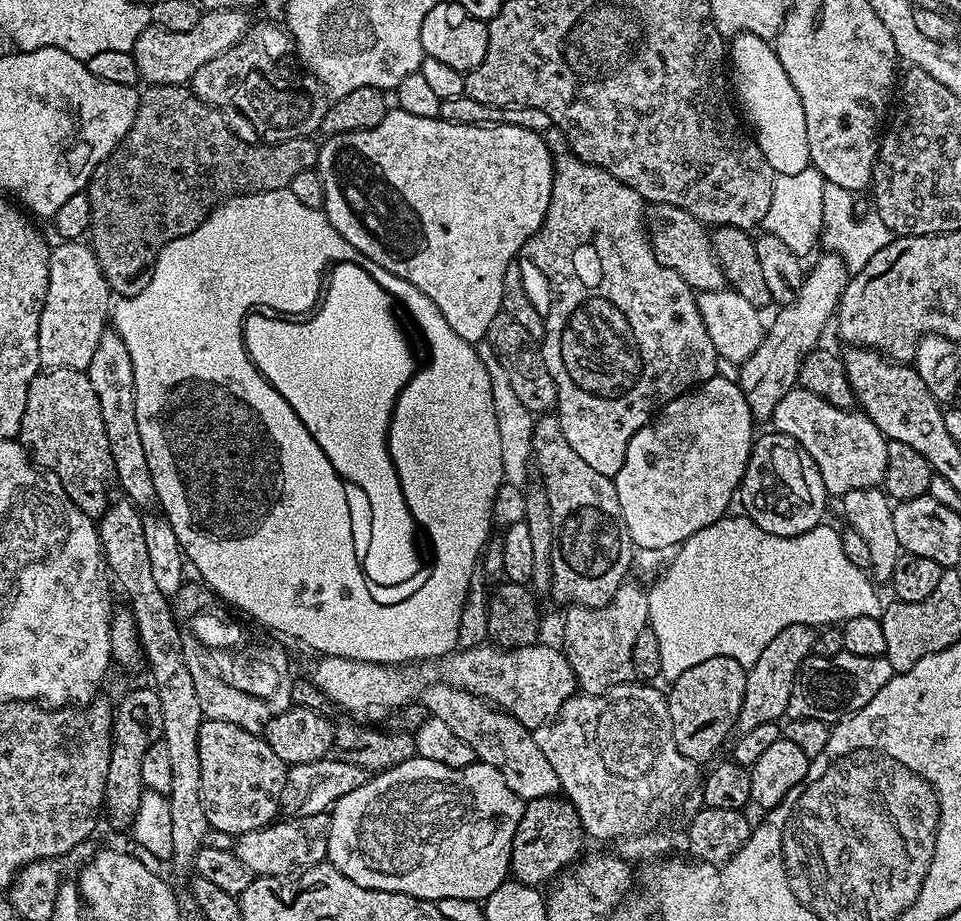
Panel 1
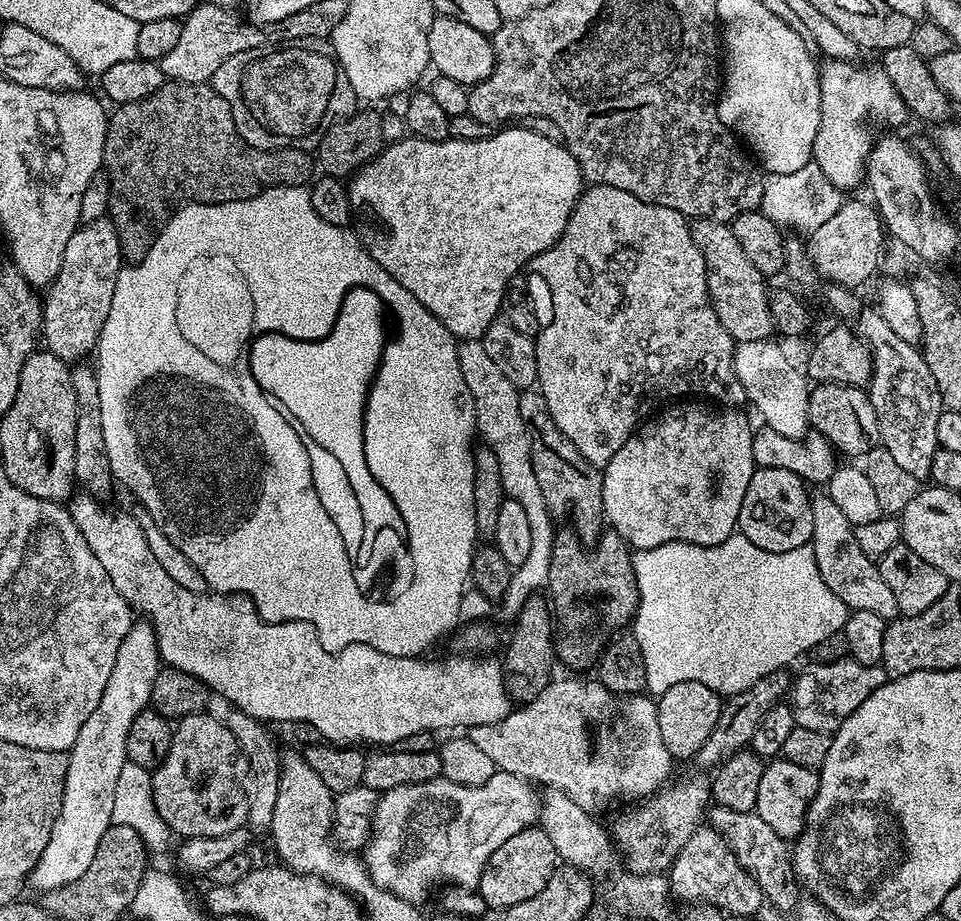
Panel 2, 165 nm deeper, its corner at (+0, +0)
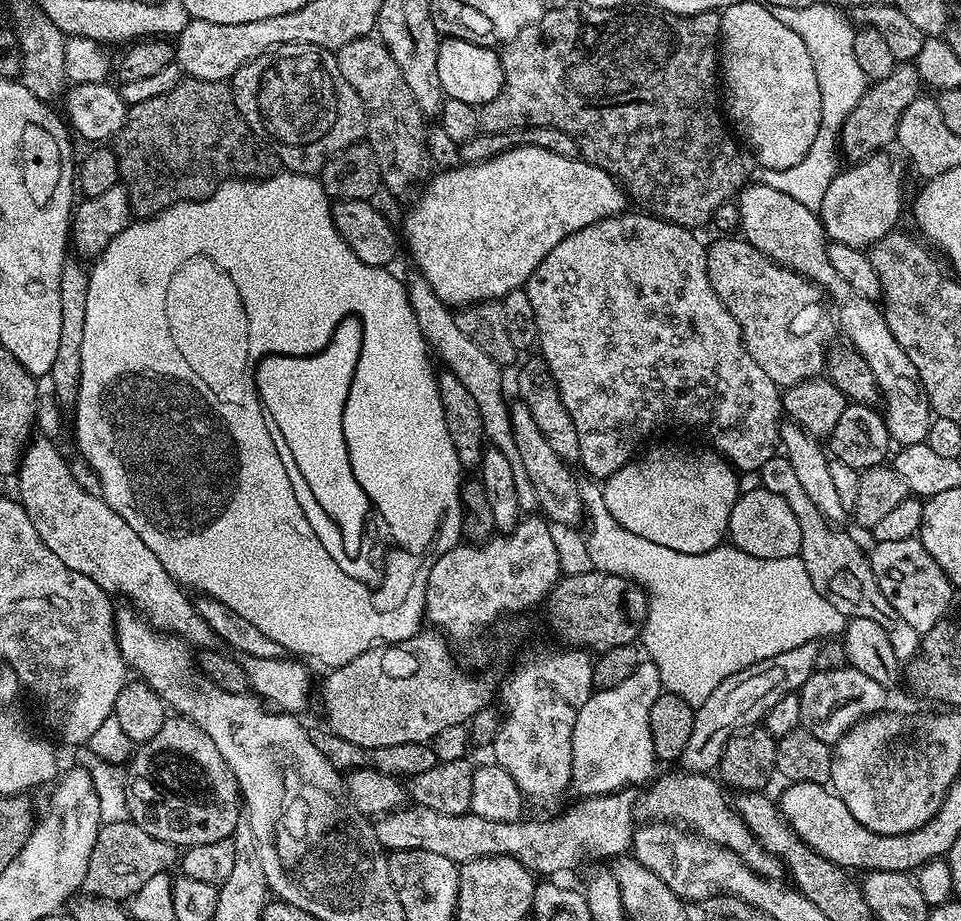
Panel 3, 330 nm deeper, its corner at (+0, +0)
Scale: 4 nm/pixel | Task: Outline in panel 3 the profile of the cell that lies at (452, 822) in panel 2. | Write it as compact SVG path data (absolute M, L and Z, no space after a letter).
M642 662L618 686L593 691L588 701L578 710L576 729L572 739L572 782L571 791L577 797L608 796L612 792L636 790L647 785L657 775L658 761L650 734L650 706L662 694L658 670L650 662Z

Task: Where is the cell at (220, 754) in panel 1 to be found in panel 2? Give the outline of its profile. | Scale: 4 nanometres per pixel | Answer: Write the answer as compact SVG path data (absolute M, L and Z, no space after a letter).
M207 711L192 712L175 721L170 750L166 758L151 773L154 806L162 814L162 822L180 838L218 838L230 830L245 827L248 818L244 781L242 779L242 753L234 734L223 719L215 720Z

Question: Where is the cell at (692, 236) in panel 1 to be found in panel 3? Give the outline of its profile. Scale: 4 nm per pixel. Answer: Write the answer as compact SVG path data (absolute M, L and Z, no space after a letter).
M743 238L716 239L720 240L706 248L710 286L714 286L714 294L722 298L722 306L738 322L750 358L781 389L819 377L825 371L824 359L833 343L832 335L838 332L833 313L832 316L828 313L824 289L791 268L783 268L766 258L766 254L754 250Z

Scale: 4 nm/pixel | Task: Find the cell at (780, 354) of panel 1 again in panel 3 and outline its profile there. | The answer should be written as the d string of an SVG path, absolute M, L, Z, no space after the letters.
M881 150L865 160L855 161L845 172L844 169L837 171L818 209L829 241L868 250L899 225L896 223L900 220L900 207L904 204L904 192L900 189L904 172L888 154Z

